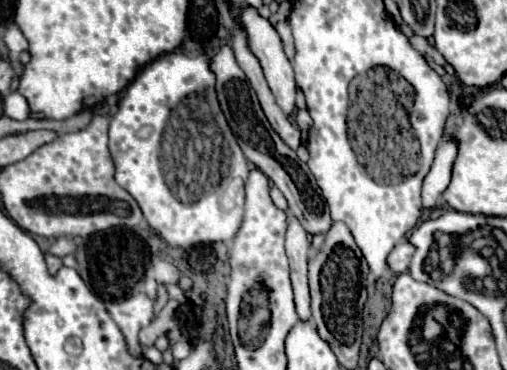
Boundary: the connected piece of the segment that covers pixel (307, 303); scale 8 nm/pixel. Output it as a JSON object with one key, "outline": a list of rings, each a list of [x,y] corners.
{"outline":[[[291,212],[289,214],[289,228],[287,228],[287,256],[291,264],[291,282],[295,292],[295,308],[299,318],[311,318],[311,296],[307,284],[307,260],[309,260],[309,238],[299,220]]]}

